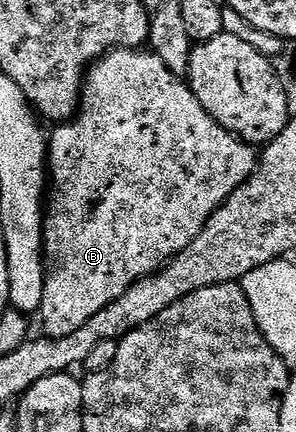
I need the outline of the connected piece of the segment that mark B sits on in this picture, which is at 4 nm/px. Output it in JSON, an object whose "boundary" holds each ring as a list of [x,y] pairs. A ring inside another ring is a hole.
{"boundary":[[[143,47],[113,49],[99,58],[91,66],[84,80],[79,112],[71,120],[56,124],[54,129],[55,134],[52,132],[49,137],[49,196],[45,201],[43,218],[43,251],[46,260],[50,262],[45,279],[43,309],[45,314],[47,313],[46,336],[64,337],[73,335],[73,331],[85,327],[85,323],[89,323],[89,319],[93,319],[97,311],[109,307],[113,299],[121,299],[121,295],[125,295],[125,291],[129,291],[133,283],[145,279],[151,273],[158,273],[172,257],[185,251],[185,247],[189,247],[189,243],[193,243],[197,235],[201,235],[213,211],[221,208],[229,199],[229,195],[233,195],[255,173],[257,149],[213,120],[209,111],[205,111],[201,103],[197,103],[197,95],[193,95],[186,80],[173,75],[173,71],[169,71],[169,67],[161,63],[157,54]]]}

